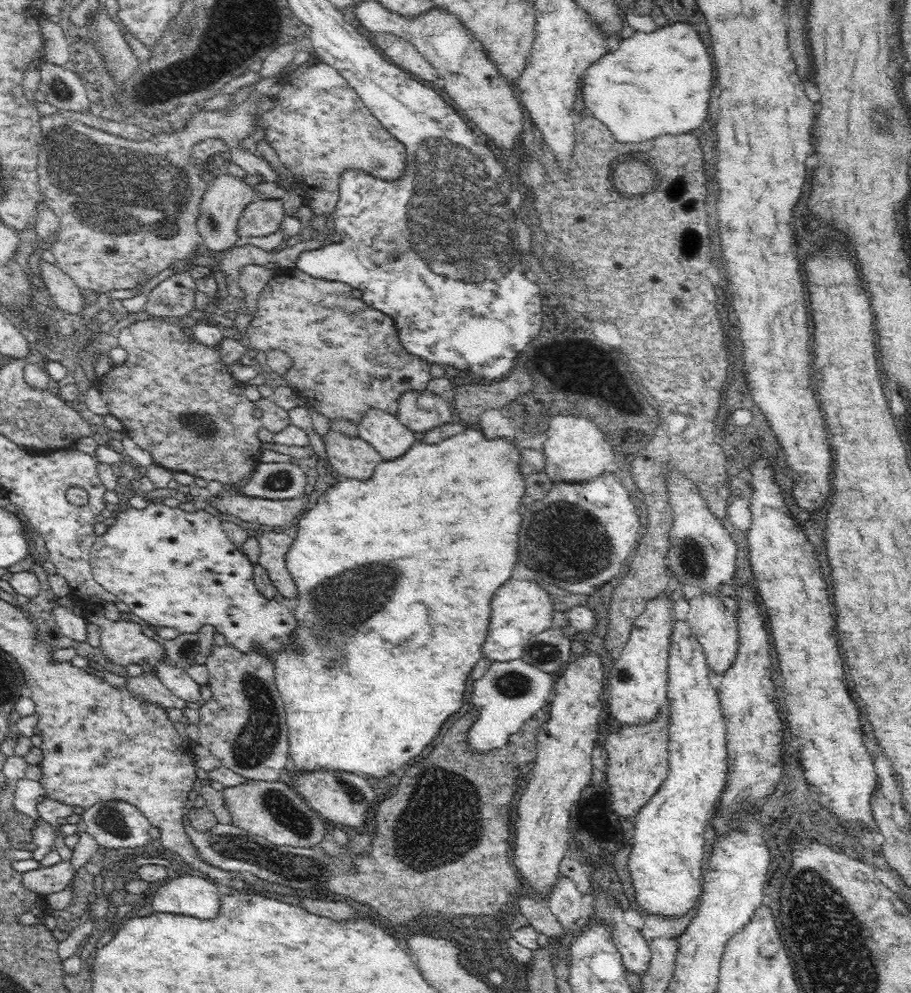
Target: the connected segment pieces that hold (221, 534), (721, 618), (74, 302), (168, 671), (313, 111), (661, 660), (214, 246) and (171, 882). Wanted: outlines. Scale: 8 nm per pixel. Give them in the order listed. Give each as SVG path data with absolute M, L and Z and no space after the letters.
M149 504L146 508L136 509L131 507L129 509L119 512L116 516L115 524L109 526L107 531L95 538L94 544L91 548L91 557L89 563L93 572L93 577L98 584L101 584L106 591L111 592L118 598L119 601L127 604L131 609L131 612L136 616L139 616L145 622L148 622L151 626L165 626L166 628L174 628L181 634L197 634L203 625L216 626L216 630L219 634L223 634L226 637L228 643L241 652L248 653L248 650L252 650L254 644L260 644L258 648L266 650L266 652L280 652L288 642L290 642L290 634L294 629L296 622L295 616L292 616L292 612L286 608L286 606L280 606L276 600L266 600L254 585L252 580L253 575L253 563L248 559L244 552L237 548L237 545L230 540L230 537L224 532L223 522L221 522L214 515L203 511L196 510L194 512L186 512L180 507L170 508L164 504Z
M703 593L689 600L690 609L687 615L687 624L691 626L703 652L706 653L709 668L714 672L716 679L722 676L735 661L736 650L739 649L739 631L735 624L734 615L718 597Z
M41 260L39 267L40 278L50 291L56 308L72 314L80 312L84 306L83 292L74 283L74 280L71 280L70 276L50 262Z
M160 662L153 667L153 670L164 687L174 696L186 703L201 700L201 686L187 673L186 669Z
M311 54L304 65L285 70L279 77L279 85L280 90L275 94L276 106L262 116L259 124L264 131L265 142L274 149L276 161L290 172L293 177L291 183L315 216L332 216L338 208L340 174L344 170L361 170L384 181L396 181L405 175L408 161L405 146L366 108L349 81L318 59L316 54Z
M660 596L646 606L646 612L640 612L626 648L622 650L616 666L610 668L610 712L616 722L623 726L654 721L659 713L668 715L668 660L670 636L675 624L675 620L670 618L668 604L668 598Z
M217 175L210 183L210 188L205 189L206 196L202 197L202 204L199 205L198 231L205 242L205 246L211 251L225 251L238 240L238 222L246 209L246 206L263 199L261 194L253 190L252 186L245 184L241 178L232 175Z
M195 875L171 876L159 886L150 903L156 913L214 918L220 908L217 885Z

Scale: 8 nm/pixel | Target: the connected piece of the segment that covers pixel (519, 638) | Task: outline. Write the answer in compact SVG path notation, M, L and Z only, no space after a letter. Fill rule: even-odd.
M510 578L506 584L502 584L492 600L490 630L482 648L482 658L492 663L522 659L523 650L530 638L552 628L552 601L550 596L536 582L530 582L530 579Z

